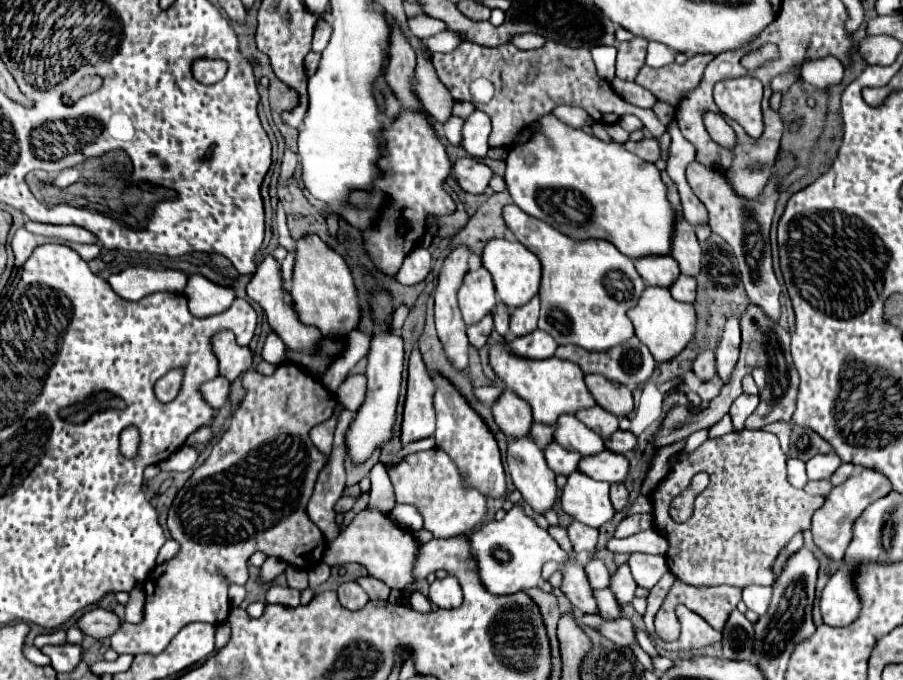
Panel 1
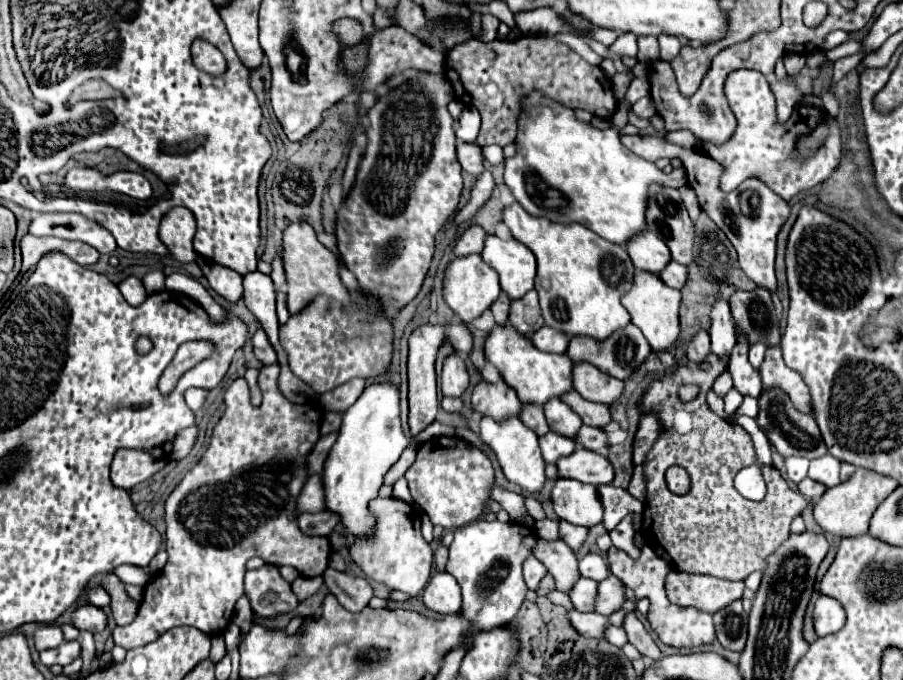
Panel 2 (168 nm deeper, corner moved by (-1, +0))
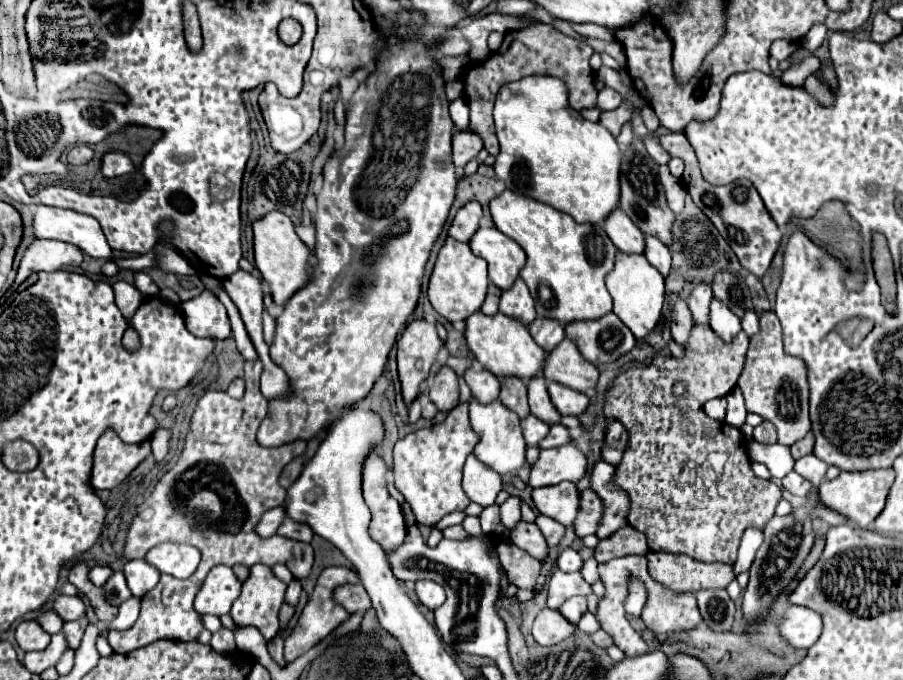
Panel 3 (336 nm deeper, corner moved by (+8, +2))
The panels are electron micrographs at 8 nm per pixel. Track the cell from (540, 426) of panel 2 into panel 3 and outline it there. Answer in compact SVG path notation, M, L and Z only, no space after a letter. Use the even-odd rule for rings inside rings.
M500 380L500 402L516 412L520 418L530 414L528 408L528 396L526 396L526 384L524 380Z

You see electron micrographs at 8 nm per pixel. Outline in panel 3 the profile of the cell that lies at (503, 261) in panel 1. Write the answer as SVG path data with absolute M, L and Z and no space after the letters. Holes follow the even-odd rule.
M478 228L468 242L472 252L488 262L488 278L502 290L510 288L524 266L526 254L506 234L496 228Z

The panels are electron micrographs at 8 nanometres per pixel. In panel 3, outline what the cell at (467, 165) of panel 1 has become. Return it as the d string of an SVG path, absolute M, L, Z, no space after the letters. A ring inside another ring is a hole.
M472 130L454 132L452 146L454 146L454 166L456 168L464 168L466 162L470 162L474 156L478 156L478 152L484 148L480 136Z

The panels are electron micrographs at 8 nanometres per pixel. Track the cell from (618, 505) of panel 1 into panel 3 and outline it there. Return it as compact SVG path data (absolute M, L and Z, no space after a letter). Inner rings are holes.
M584 490L580 494L580 512L578 512L576 524L574 524L576 536L584 538L586 534L594 534L598 528L600 516L602 516L602 504L600 504L598 496L592 490Z

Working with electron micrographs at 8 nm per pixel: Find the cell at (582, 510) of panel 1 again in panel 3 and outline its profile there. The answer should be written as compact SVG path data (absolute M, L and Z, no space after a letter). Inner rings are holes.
M560 482L556 486L534 488L532 502L540 514L554 518L564 526L572 526L580 508L580 492L572 482Z

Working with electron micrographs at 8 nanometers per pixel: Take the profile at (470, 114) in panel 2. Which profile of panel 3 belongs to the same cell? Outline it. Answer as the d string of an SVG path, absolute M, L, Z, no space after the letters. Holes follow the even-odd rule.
M458 98L450 104L450 116L452 116L458 130L468 128L468 104L464 98Z

